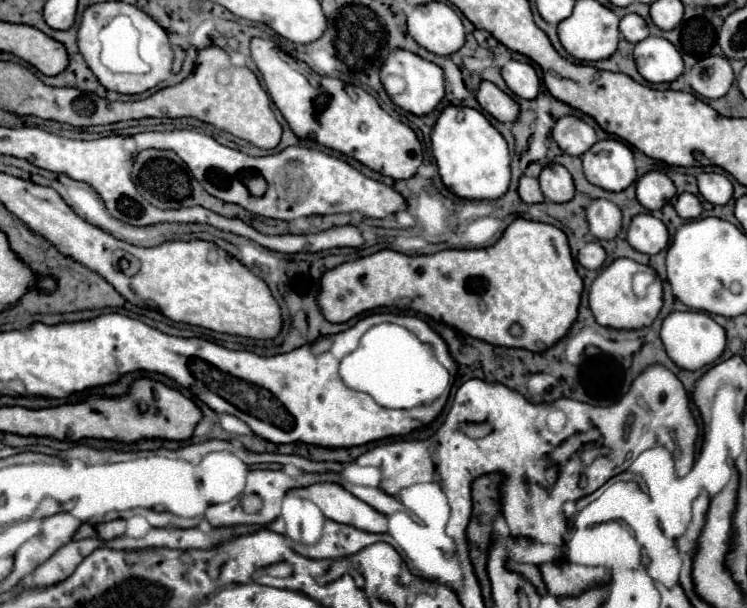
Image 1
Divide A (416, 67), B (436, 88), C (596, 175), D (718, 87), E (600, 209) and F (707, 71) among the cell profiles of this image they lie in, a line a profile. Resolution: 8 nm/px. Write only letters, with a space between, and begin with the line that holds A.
A B
C
D F
E

